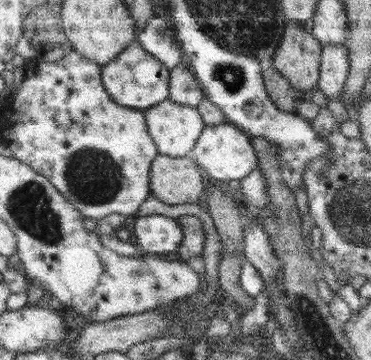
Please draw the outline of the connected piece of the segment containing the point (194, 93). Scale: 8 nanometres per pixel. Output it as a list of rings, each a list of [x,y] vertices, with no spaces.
[[[179,64],[171,70],[170,96],[168,100],[197,108],[205,100],[206,92],[192,66]]]

